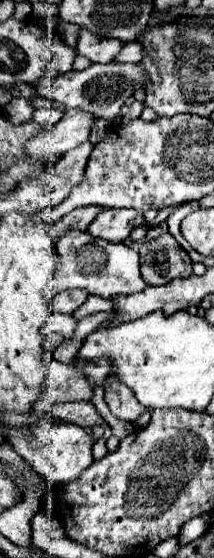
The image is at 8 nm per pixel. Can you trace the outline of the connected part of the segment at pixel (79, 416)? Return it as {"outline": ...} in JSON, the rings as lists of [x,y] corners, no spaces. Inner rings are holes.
{"outline":[[[55,403],[51,405],[49,409],[57,419],[63,419],[63,421],[73,421],[75,425],[79,427],[103,427],[104,435],[107,435],[105,439],[108,439],[111,435],[111,427],[103,421],[103,417],[95,411],[95,407],[91,403]]]}

